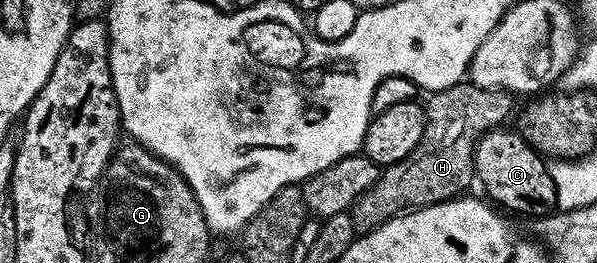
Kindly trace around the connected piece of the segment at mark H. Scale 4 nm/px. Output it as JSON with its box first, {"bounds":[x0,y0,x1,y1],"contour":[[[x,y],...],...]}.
{"bounds":[349,84,513,235],"contour":[[[460,84],[448,90],[442,90],[430,100],[432,102],[426,103],[425,106],[427,127],[425,136],[421,136],[421,144],[417,144],[415,151],[405,160],[386,167],[380,173],[377,184],[372,186],[367,193],[362,194],[358,202],[351,207],[349,213],[355,225],[356,235],[371,234],[378,226],[389,224],[395,218],[402,218],[404,214],[412,214],[414,210],[424,210],[466,195],[470,191],[467,189],[471,185],[474,187],[477,182],[474,145],[481,137],[480,132],[502,127],[506,123],[503,121],[511,114],[511,102],[513,102],[512,95],[506,92],[479,90],[470,84]]]}

